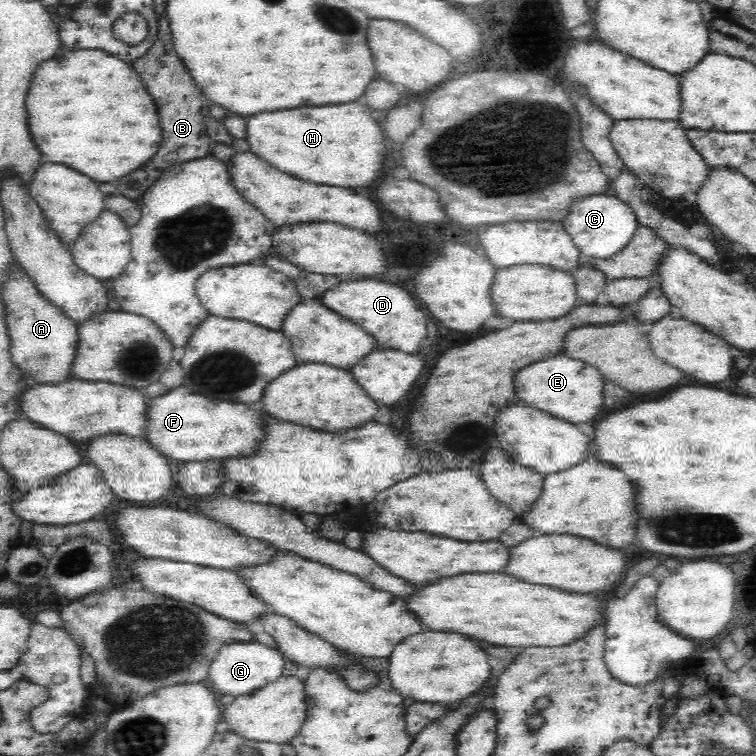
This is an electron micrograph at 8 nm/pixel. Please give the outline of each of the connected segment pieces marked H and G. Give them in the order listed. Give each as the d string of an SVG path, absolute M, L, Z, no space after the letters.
M358 102L248 114L244 125L250 152L300 180L332 186L370 186L380 174L384 136L370 110Z
M262 643L227 644L219 648L216 658L210 663L205 682L218 697L225 694L236 697L247 695L276 682L281 677L283 664L280 651Z

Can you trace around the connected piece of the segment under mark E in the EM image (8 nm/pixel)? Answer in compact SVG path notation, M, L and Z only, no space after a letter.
M559 352L520 368L512 378L512 386L514 394L522 400L521 404L528 404L575 425L590 420L594 422L594 418L600 414L604 398L603 380L595 366Z

